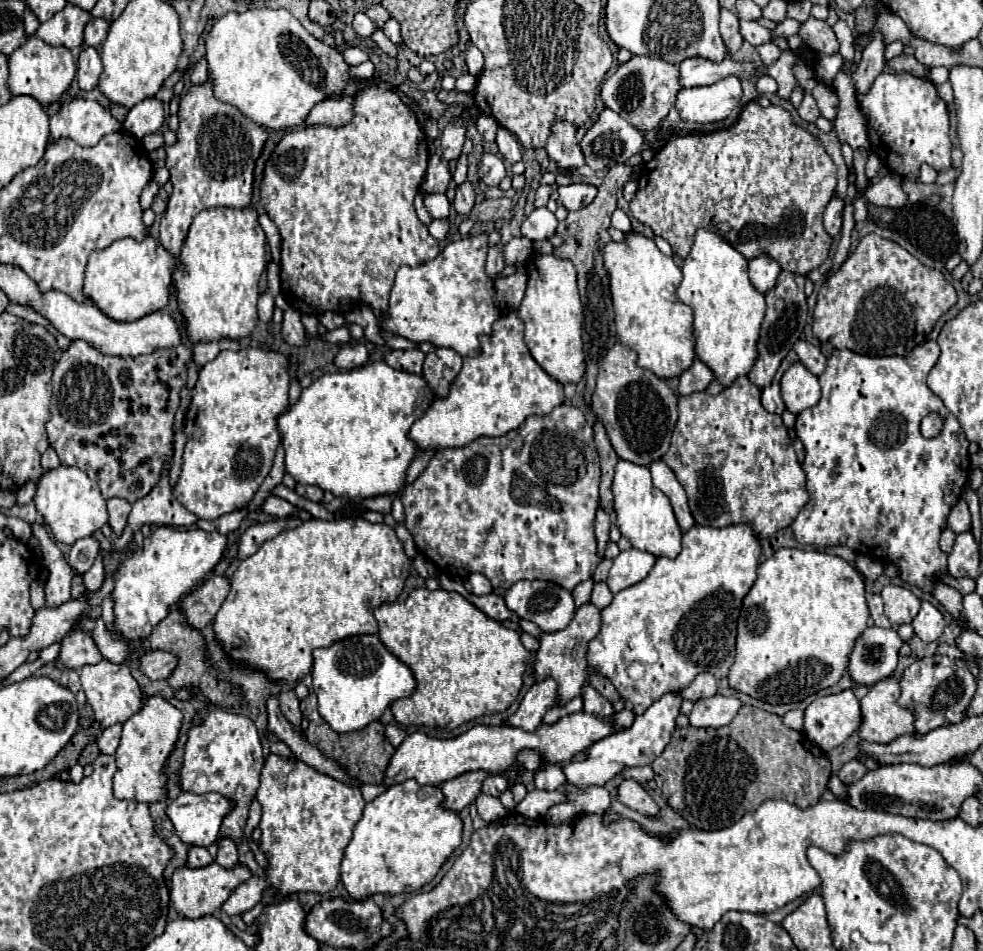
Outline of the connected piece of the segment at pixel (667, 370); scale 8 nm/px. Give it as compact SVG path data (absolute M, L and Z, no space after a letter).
M626 232L622 242L608 242L602 248L604 270L610 280L610 296L614 306L614 324L618 342L630 346L638 352L638 366L654 372L658 378L680 376L690 368L694 360L694 336L692 336L692 310L676 300L676 288L682 282L682 270L674 264L670 256L664 256L654 240L646 238L640 232Z

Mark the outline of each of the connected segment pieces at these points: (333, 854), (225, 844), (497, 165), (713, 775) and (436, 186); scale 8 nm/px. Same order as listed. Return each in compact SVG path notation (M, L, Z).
M270 754L262 768L256 798L262 804L262 838L258 848L266 856L268 868L262 876L250 878L232 892L220 908L228 916L252 910L270 886L284 896L294 892L326 894L334 890L340 880L344 848L352 838L354 824L362 818L362 808L366 806L356 786L320 774L300 760L290 762L276 754Z
M222 838L218 842L216 862L222 864L224 868L232 868L238 862L238 846L236 846L236 842L232 838Z
M484 152L478 162L478 176L480 176L480 182L484 182L486 186L498 186L500 180L506 176L502 158L498 158L492 152Z
M742 706L736 718L722 728L678 728L662 756L652 762L652 768L664 780L662 794L668 804L690 826L702 830L726 828L770 798L788 800L800 808L814 806L814 802L822 798L830 780L830 760L826 752L810 742L802 732L790 730L788 736L788 728L782 724L780 716L754 706Z
M430 154L428 170L426 170L426 176L420 186L420 190L424 194L444 194L446 192L450 180L452 180L452 174L450 174L450 168L444 163L445 161L437 154Z

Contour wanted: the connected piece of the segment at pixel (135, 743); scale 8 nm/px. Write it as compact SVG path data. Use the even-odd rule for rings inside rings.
M152 694L146 698L142 710L138 710L122 730L120 746L116 750L118 772L114 774L114 796L136 802L162 802L168 798L168 776L166 760L172 754L178 734L182 728L184 714L172 706L162 694Z

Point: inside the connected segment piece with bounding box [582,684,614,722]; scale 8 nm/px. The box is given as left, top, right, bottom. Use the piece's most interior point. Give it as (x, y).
(595, 704)

